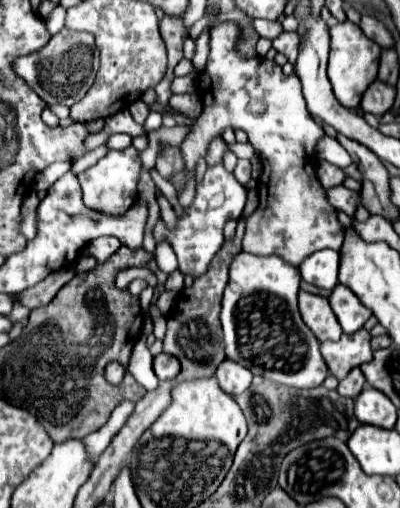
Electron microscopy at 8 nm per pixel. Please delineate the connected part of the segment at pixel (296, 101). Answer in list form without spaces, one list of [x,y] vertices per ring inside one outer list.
[[[231,21],[218,25],[214,31],[210,31],[210,55],[208,55],[208,67],[204,71],[204,79],[200,81],[198,95],[202,99],[204,111],[194,123],[190,135],[180,145],[186,169],[194,169],[196,161],[206,155],[208,143],[212,137],[220,135],[226,127],[242,129],[248,135],[250,145],[260,155],[262,161],[262,175],[258,181],[258,195],[260,205],[258,209],[248,217],[246,221],[246,235],[242,241],[242,249],[256,255],[278,255],[298,267],[310,253],[318,249],[334,249],[340,251],[344,243],[344,225],[338,221],[336,209],[326,201],[324,187],[320,185],[316,171],[314,171],[314,147],[324,137],[324,129],[312,119],[312,115],[306,109],[300,79],[292,75],[284,75],[280,65],[266,59],[242,59],[237,49],[240,41],[240,27]]]

